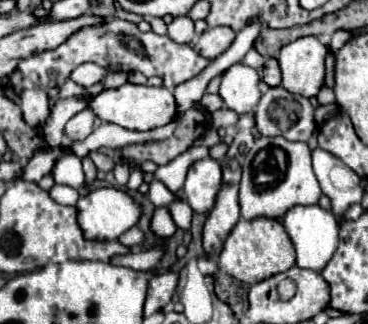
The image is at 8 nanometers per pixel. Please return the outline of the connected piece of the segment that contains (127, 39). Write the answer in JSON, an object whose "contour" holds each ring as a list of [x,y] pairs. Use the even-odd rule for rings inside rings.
{"contour":[[[111,16],[105,18],[101,24],[79,28],[55,50],[33,54],[21,60],[17,68],[35,86],[53,88],[53,86],[63,86],[65,80],[69,78],[69,72],[83,62],[95,62],[105,70],[121,70],[121,72],[139,70],[145,76],[163,76],[165,86],[169,90],[173,90],[177,84],[191,80],[209,64],[207,58],[199,56],[187,44],[177,44],[169,36],[159,36],[155,32],[141,32],[137,24]]]}

